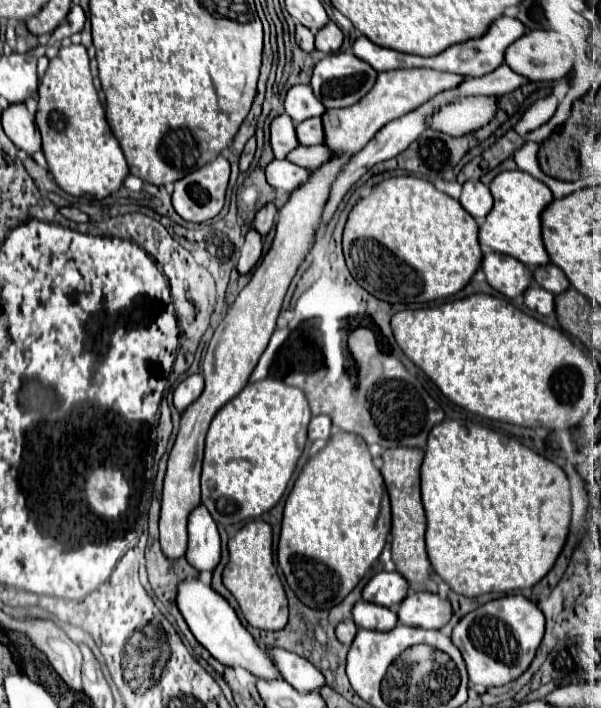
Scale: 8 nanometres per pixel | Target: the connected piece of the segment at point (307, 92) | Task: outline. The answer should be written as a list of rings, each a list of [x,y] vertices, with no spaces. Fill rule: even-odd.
[[[296,84],[296,86],[292,86],[286,92],[284,108],[286,108],[286,114],[294,122],[302,122],[306,118],[324,114],[324,106],[322,106],[320,100],[316,100],[312,88],[310,86],[302,86],[302,84]]]

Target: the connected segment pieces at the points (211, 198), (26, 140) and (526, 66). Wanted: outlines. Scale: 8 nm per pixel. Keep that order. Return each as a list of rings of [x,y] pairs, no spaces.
[[[218,156],[210,164],[174,184],[174,210],[188,222],[204,222],[214,218],[224,206],[228,178],[230,164],[224,156]]]
[[[10,104],[2,112],[2,126],[6,136],[30,156],[40,150],[40,132],[36,128],[34,116],[24,104]]]
[[[530,30],[522,38],[518,38],[514,44],[508,46],[504,62],[518,74],[522,74],[528,80],[556,80],[564,78],[572,70],[574,62],[574,50],[570,40],[560,38],[558,32],[552,30]]]

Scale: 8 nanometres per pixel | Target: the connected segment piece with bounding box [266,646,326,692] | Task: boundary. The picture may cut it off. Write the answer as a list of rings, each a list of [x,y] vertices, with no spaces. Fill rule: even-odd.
[[[266,648],[284,680],[292,684],[298,692],[320,692],[326,686],[326,678],[322,676],[322,672],[318,672],[318,668],[314,668],[306,658],[282,648]]]

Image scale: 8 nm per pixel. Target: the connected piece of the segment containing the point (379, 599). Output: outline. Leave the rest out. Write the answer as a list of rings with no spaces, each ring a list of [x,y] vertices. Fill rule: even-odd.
[[[378,572],[362,590],[362,600],[398,608],[408,592],[408,582],[398,572]]]

